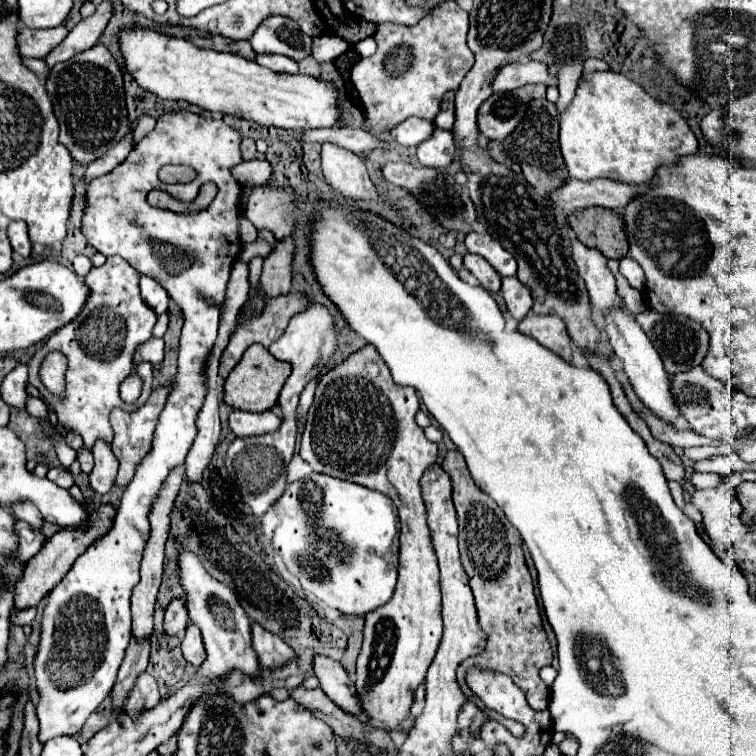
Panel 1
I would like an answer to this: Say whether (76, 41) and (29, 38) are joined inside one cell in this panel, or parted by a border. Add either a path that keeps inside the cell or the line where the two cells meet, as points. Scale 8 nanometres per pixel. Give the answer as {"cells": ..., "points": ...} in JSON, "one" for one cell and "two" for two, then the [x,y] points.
{"cells":"two","points":[[45,59],[56,47],[60,46],[60,43],[64,41],[64,39],[68,36],[69,32]]}

